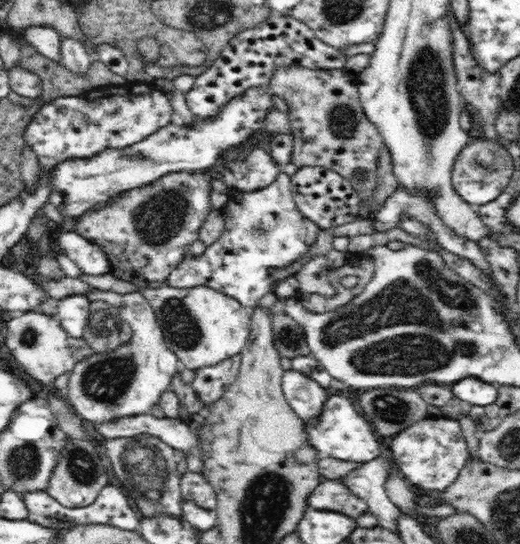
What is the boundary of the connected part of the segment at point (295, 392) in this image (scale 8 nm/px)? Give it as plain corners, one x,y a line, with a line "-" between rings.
293,369
284,371
282,391
295,414
305,422
317,419
330,393
317,381

